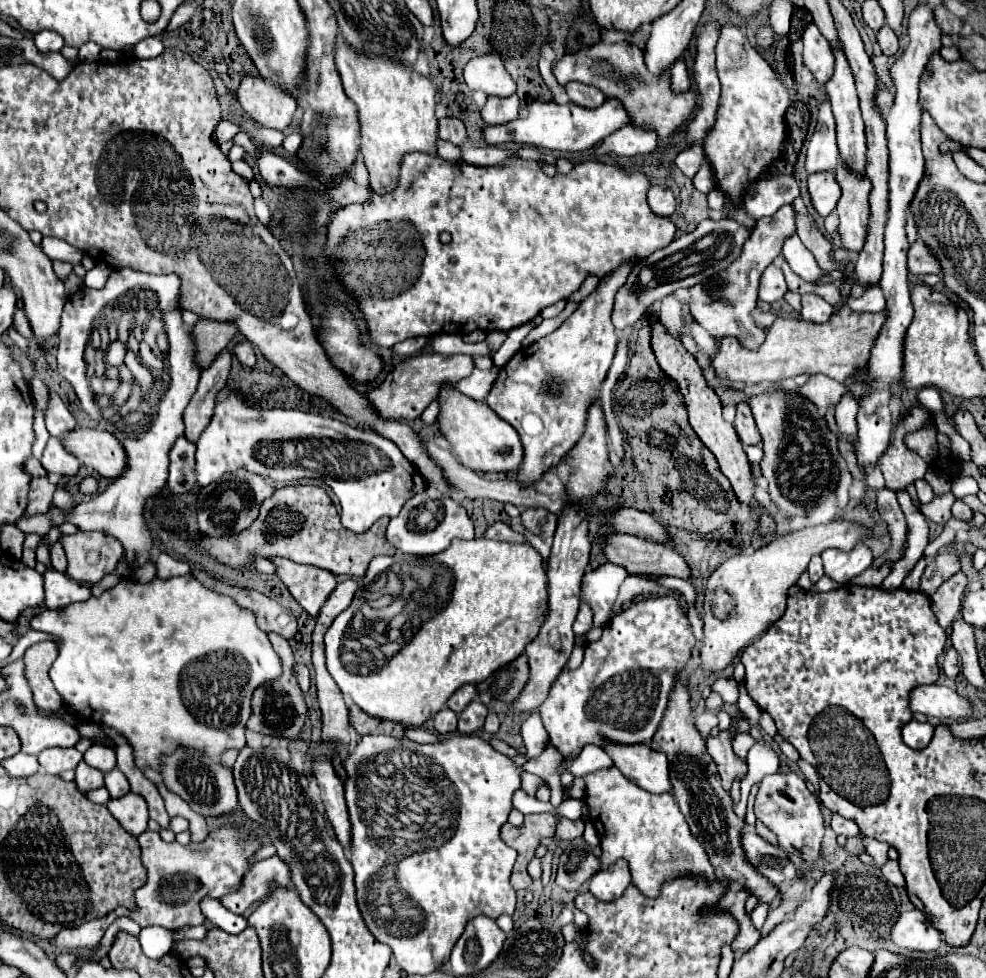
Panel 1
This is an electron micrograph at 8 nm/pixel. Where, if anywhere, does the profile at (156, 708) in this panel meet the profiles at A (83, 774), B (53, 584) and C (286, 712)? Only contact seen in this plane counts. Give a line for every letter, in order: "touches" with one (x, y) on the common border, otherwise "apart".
A: apart
B: touches (69, 604)
C: touches (265, 681)

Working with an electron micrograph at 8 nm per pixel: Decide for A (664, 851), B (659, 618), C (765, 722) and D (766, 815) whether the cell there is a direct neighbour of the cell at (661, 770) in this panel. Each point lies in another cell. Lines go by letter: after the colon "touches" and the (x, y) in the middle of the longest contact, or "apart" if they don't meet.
A: touches (638, 785)
B: touches (625, 745)
C: apart
D: apart

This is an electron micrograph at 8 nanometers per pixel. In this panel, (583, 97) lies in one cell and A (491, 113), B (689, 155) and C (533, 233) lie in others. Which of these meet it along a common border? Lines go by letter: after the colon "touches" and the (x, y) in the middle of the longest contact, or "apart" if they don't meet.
A: apart
B: apart
C: apart

